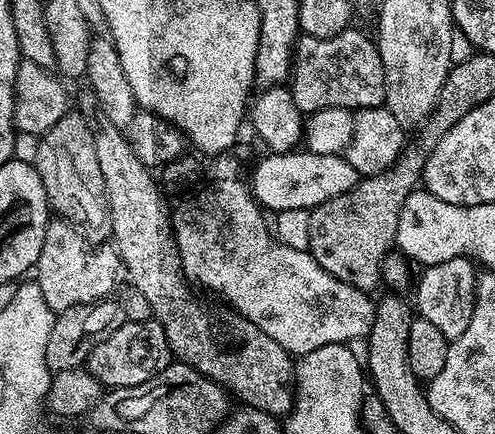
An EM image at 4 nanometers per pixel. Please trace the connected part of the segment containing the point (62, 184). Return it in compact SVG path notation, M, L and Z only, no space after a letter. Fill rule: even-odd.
M68 112L49 132L42 135L37 148L37 160L33 163L41 176L41 184L45 184L45 196L48 207L55 210L60 219L66 220L78 228L83 237L91 244L103 244L111 238L111 217L107 211L105 196L105 180L101 180L101 164L97 164L97 151L93 149L93 132L89 128L87 118L79 112Z

